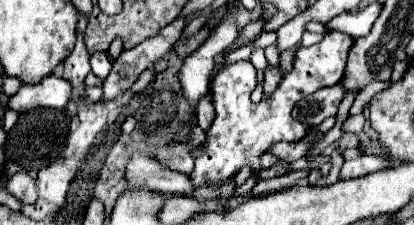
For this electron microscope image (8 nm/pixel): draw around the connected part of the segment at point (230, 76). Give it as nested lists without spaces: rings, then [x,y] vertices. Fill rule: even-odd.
[[[329,32],[319,44],[299,48],[295,52],[293,70],[281,78],[273,96],[263,98],[261,104],[251,102],[251,92],[256,87],[256,69],[250,60],[225,64],[211,80],[211,102],[215,106],[215,122],[205,140],[207,144],[205,154],[195,160],[195,170],[191,172],[193,184],[203,186],[205,182],[227,180],[235,176],[245,164],[251,166],[253,172],[257,172],[259,156],[267,152],[271,144],[283,140],[285,142],[301,140],[309,132],[309,128],[291,118],[291,108],[307,94],[341,82],[351,44],[353,36],[345,32]]]

